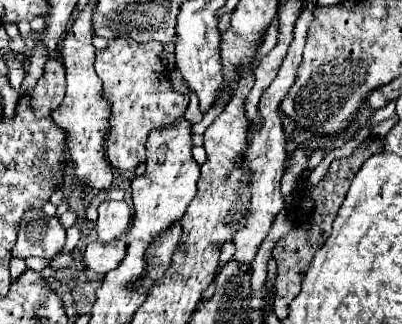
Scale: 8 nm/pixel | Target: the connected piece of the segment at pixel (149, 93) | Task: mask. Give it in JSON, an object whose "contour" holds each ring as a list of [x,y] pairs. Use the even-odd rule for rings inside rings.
{"contour":[[[128,37],[110,39],[106,49],[96,51],[95,71],[104,83],[104,97],[112,105],[106,159],[116,169],[134,169],[138,163],[146,161],[144,143],[148,133],[160,125],[172,123],[172,119],[184,115],[188,107],[188,95],[172,89],[168,69],[160,59],[162,51],[162,43],[138,43]]]}

